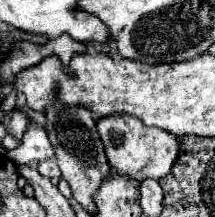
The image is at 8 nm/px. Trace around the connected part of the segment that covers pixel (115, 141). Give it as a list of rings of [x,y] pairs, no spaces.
[[[110,113],[106,117],[98,117],[96,121],[98,133],[102,137],[108,163],[122,175],[128,175],[136,181],[144,179],[162,179],[170,173],[176,157],[180,141],[174,139],[170,133],[164,133],[156,127],[146,127],[142,121],[126,113]]]

